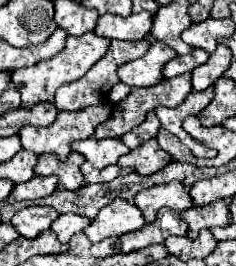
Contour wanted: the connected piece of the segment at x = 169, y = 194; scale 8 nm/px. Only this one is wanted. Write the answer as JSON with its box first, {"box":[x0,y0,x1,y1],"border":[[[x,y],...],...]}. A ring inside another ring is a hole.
{"box":[135,181,193,223],"border":[[[173,181],[173,183],[165,183],[165,185],[151,187],[147,191],[141,191],[135,197],[135,205],[141,209],[145,221],[151,223],[161,207],[167,207],[171,211],[185,211],[193,205],[193,201],[187,189],[179,181]]]}

